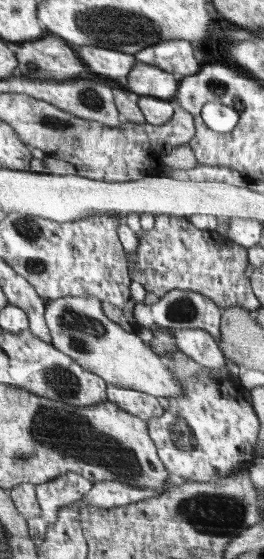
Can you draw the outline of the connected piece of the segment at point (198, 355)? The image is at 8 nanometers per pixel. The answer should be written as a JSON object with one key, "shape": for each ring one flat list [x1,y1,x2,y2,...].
{"shape":[[206,329,173,331,179,351,208,369,222,369,228,365,219,343]]}

